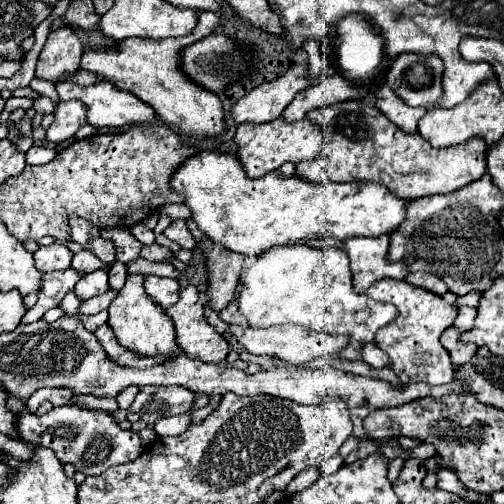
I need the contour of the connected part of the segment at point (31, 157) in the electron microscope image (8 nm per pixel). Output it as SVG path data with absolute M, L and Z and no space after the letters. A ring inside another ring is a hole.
M33 145L26 153L26 163L32 166L43 165L50 162L56 154L52 148Z

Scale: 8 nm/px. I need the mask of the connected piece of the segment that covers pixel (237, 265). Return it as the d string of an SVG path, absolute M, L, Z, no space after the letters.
M198 240L198 248L202 250L206 258L206 270L208 270L208 292L206 300L208 306L214 312L222 312L236 292L236 284L240 280L240 272L246 264L246 258L230 252L222 244L216 244L212 240Z

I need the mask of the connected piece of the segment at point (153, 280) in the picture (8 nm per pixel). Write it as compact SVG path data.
M146 276L144 282L144 290L150 296L150 300L154 304L158 304L160 308L168 308L170 304L174 304L178 300L178 290L180 284L174 278L160 278L160 276Z

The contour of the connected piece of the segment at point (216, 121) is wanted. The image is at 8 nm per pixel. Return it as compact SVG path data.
M200 12L198 24L192 34L184 38L164 38L164 40L122 40L116 52L86 52L82 54L80 68L92 70L106 80L114 82L118 88L136 94L140 100L150 104L154 112L172 128L178 128L192 138L216 138L224 132L222 104L220 98L196 82L192 82L182 72L182 50L202 38L206 38L218 24L214 12Z

